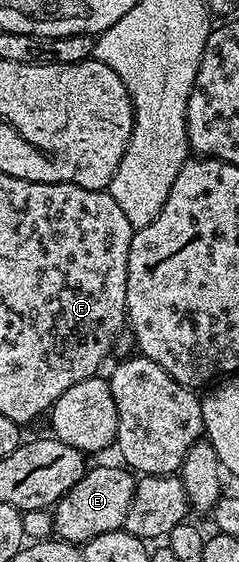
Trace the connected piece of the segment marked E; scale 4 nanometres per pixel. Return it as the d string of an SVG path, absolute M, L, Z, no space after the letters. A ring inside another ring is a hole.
M103 464L100 468L88 467L81 479L54 505L55 532L58 539L68 544L82 546L97 534L117 532L123 528L125 518L129 514L129 506L133 502L136 477L126 467L110 468Z

